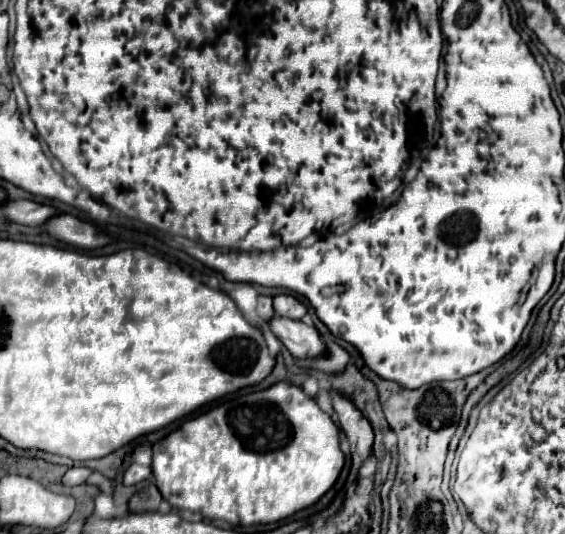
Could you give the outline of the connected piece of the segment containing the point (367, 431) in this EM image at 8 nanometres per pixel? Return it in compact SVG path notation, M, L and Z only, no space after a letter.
M329 391L329 395L333 399L333 409L339 417L339 427L351 445L351 469L346 482L347 485L351 485L357 480L359 465L371 455L373 429L349 397L345 397L339 391Z

